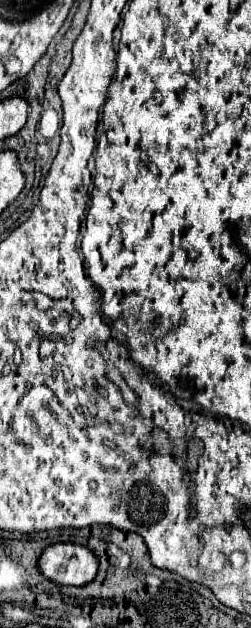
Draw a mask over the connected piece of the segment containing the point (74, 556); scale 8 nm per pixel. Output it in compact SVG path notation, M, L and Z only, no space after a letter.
M56 543L48 547L38 561L40 571L50 581L72 587L82 587L94 581L98 565L98 557L86 545L76 543Z

